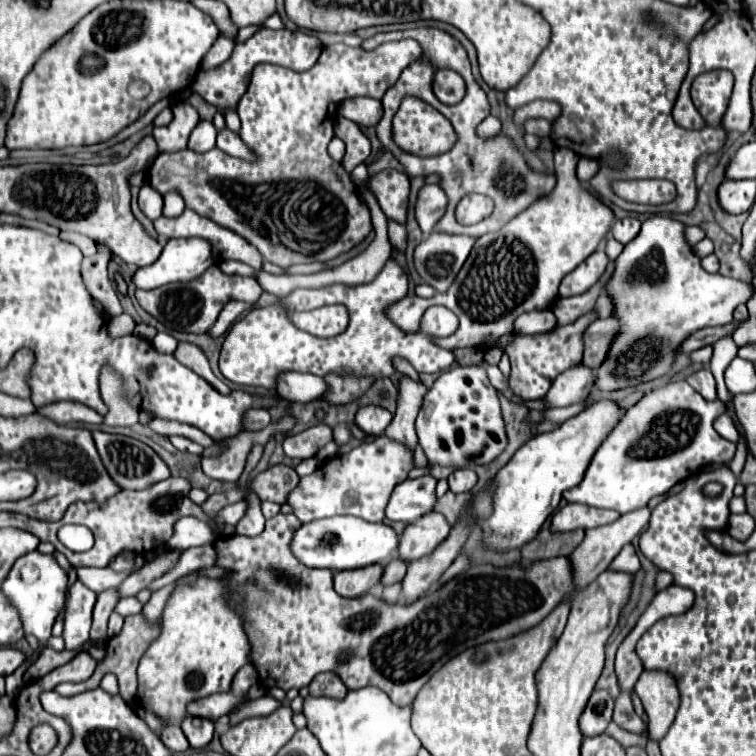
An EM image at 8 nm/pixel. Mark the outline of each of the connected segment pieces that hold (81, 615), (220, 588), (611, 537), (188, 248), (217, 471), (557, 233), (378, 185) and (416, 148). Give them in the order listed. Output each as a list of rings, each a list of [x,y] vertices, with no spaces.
[[[79,580],[69,588],[67,606],[63,612],[63,640],[67,650],[77,650],[89,640],[91,612],[95,606],[97,594]]]
[[[199,578],[189,586],[179,586],[165,604],[161,616],[161,636],[147,648],[143,654],[137,674],[139,674],[139,690],[137,704],[149,708],[165,722],[181,722],[185,714],[185,706],[189,700],[203,698],[209,694],[217,694],[231,686],[237,670],[249,662],[249,640],[243,630],[243,618],[235,614],[233,608],[227,606],[225,600],[227,582],[221,578]]]
[[[639,508],[639,510],[633,510],[633,512],[629,512],[629,514],[623,514],[621,518],[617,518],[617,520],[611,522],[611,524],[585,530],[583,542],[581,542],[581,544],[573,550],[573,554],[569,556],[569,560],[573,562],[573,586],[575,586],[575,590],[585,588],[585,586],[591,584],[603,570],[607,570],[609,564],[613,562],[613,558],[619,554],[619,550],[621,550],[625,544],[629,544],[629,542],[643,530],[643,526],[649,522],[649,516],[651,516],[651,510],[649,510],[649,508]]]
[[[201,238],[167,240],[161,256],[151,266],[139,268],[133,276],[137,288],[153,290],[171,282],[189,282],[213,264],[211,244]]]
[[[285,416],[279,424],[271,424],[261,432],[239,432],[237,436],[223,438],[219,442],[221,452],[217,456],[201,458],[203,472],[211,478],[233,478],[233,482],[237,482],[245,468],[245,460],[247,460],[251,446],[265,444],[271,434],[287,432],[293,428],[293,424],[295,424],[295,420],[291,416]]]
[[[555,168],[555,174],[557,186],[549,196],[519,212],[505,228],[475,240],[469,258],[445,294],[435,294],[433,298],[405,296],[389,306],[389,312],[385,312],[389,320],[403,332],[411,332],[419,326],[429,306],[441,304],[459,318],[459,328],[453,336],[437,340],[437,346],[453,350],[481,346],[485,338],[511,334],[517,316],[537,308],[551,308],[561,280],[597,250],[613,224],[613,212],[581,186],[575,168]]]
[[[381,170],[367,178],[369,192],[377,198],[387,218],[405,224],[407,200],[409,200],[409,178],[397,170]]]
[[[407,96],[393,120],[393,140],[405,152],[429,156],[429,126],[453,126],[433,106]]]

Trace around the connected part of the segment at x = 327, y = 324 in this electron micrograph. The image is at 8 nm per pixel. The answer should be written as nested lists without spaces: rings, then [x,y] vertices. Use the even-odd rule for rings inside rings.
[[[323,306],[313,312],[289,312],[289,320],[293,320],[293,324],[305,332],[329,338],[347,328],[349,314],[343,306]]]

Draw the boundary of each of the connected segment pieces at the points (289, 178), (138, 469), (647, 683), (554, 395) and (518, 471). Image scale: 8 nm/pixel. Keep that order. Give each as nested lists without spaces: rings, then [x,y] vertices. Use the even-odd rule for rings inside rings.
[[[401,40],[381,44],[371,52],[345,44],[325,46],[317,64],[307,72],[295,72],[271,64],[257,64],[251,74],[249,88],[239,102],[237,113],[241,121],[239,136],[247,142],[247,146],[251,146],[259,160],[245,162],[241,158],[227,156],[218,148],[205,154],[193,154],[193,151],[186,148],[171,154],[159,154],[155,158],[155,164],[149,166],[149,184],[159,194],[165,194],[167,190],[181,192],[187,208],[241,234],[263,254],[265,260],[281,268],[289,268],[299,262],[333,260],[339,254],[349,252],[353,246],[361,244],[373,230],[369,208],[361,204],[361,200],[357,200],[359,194],[357,186],[351,182],[351,176],[341,170],[341,166],[327,154],[327,144],[335,136],[335,110],[339,102],[343,102],[343,98],[369,96],[381,100],[387,88],[397,82],[403,68],[415,62],[419,56],[421,48],[415,40]]]
[[[93,432],[95,446],[99,450],[99,456],[103,460],[103,466],[107,468],[113,482],[119,484],[121,490],[143,490],[147,486],[153,486],[165,478],[171,476],[167,464],[149,448],[147,444],[129,438],[129,436],[117,436],[117,434],[105,434],[105,432]]]
[[[645,670],[635,686],[649,716],[649,736],[661,740],[679,708],[679,690],[675,676],[667,670]]]
[[[575,364],[573,368],[557,376],[545,400],[549,402],[549,408],[569,406],[585,400],[593,388],[595,388],[595,372],[591,368],[585,368],[585,364]]]
[[[599,400],[563,422],[559,428],[539,434],[523,444],[513,458],[497,472],[497,492],[493,498],[493,514],[479,520],[483,540],[493,550],[511,550],[533,540],[543,522],[553,514],[567,488],[577,486],[601,446],[603,438],[621,422],[625,408],[615,400]]]

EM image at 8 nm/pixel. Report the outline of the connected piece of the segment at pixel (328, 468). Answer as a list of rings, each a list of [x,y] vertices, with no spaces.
[[[383,436],[319,462],[317,470],[309,476],[303,476],[297,488],[289,492],[287,504],[303,524],[337,514],[351,514],[367,522],[383,522],[389,494],[409,476],[413,468],[413,452],[409,452],[405,444],[397,444],[395,440]]]

